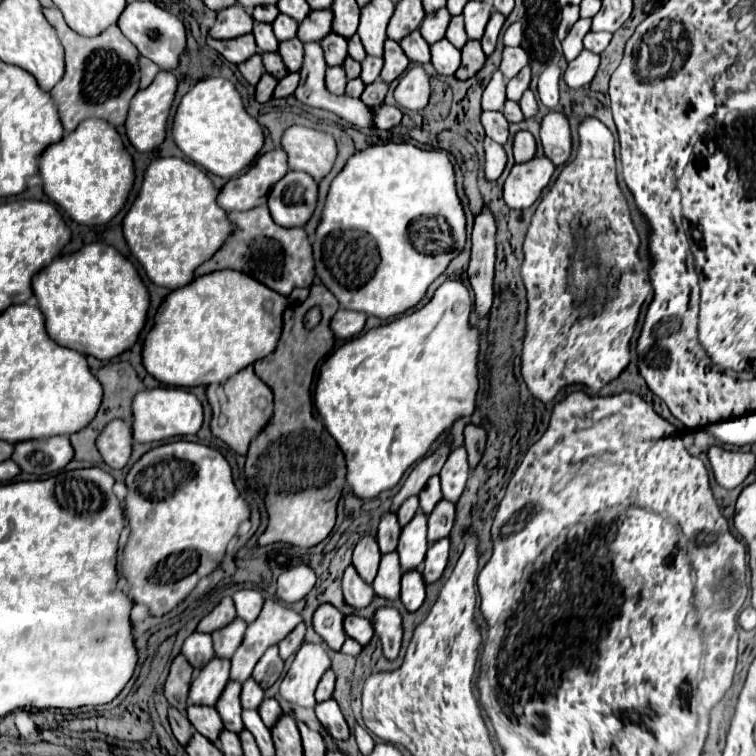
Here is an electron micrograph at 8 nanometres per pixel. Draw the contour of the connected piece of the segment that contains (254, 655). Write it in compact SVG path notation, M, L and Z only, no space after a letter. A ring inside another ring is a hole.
M265 600L261 616L257 616L253 624L247 624L245 640L231 658L231 680L247 680L261 654L271 644L277 644L281 638L285 638L299 622L301 616L289 606L277 600Z

